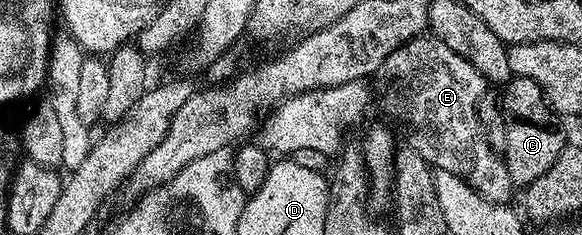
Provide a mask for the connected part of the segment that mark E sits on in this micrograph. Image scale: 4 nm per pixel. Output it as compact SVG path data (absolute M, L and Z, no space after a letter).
M431 36L412 38L402 43L394 52L390 52L390 56L386 56L374 75L374 94L377 99L380 97L380 110L389 118L387 121L398 134L400 129L399 137L403 145L414 148L414 152L418 152L418 156L422 156L422 160L426 160L429 166L450 172L470 184L478 196L491 202L508 204L513 201L514 183L510 180L503 157L497 151L496 154L492 151L492 146L480 127L480 114L476 111L484 89L489 89L489 86L488 79L482 76L482 72L478 72L478 68L474 68L474 64L470 64L470 60L462 60L458 52L446 48L442 40Z

